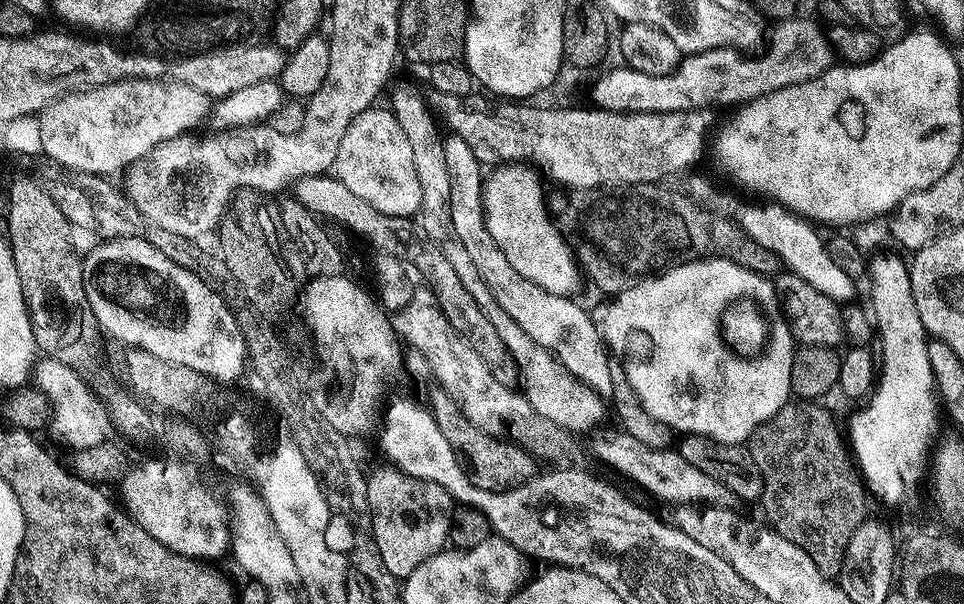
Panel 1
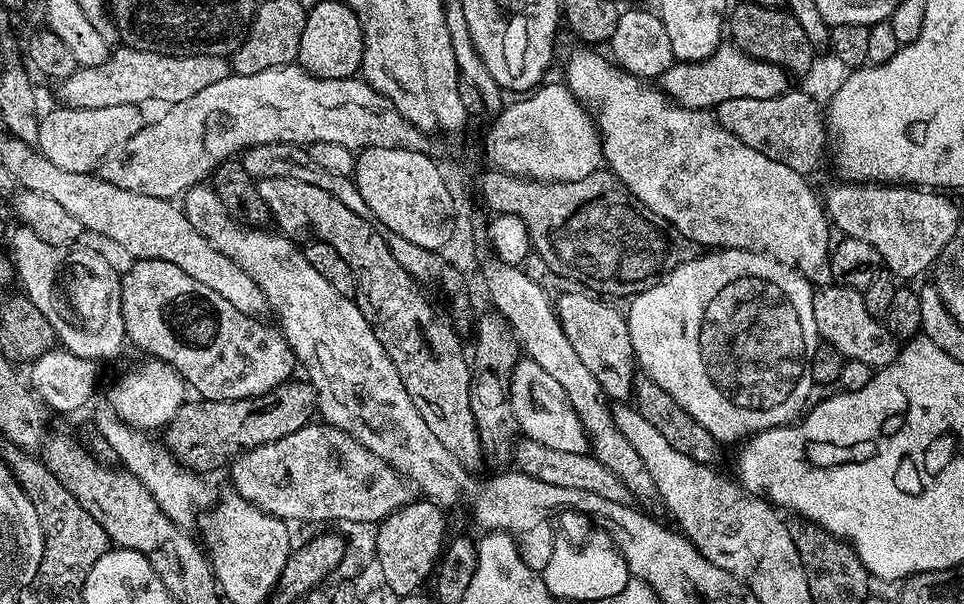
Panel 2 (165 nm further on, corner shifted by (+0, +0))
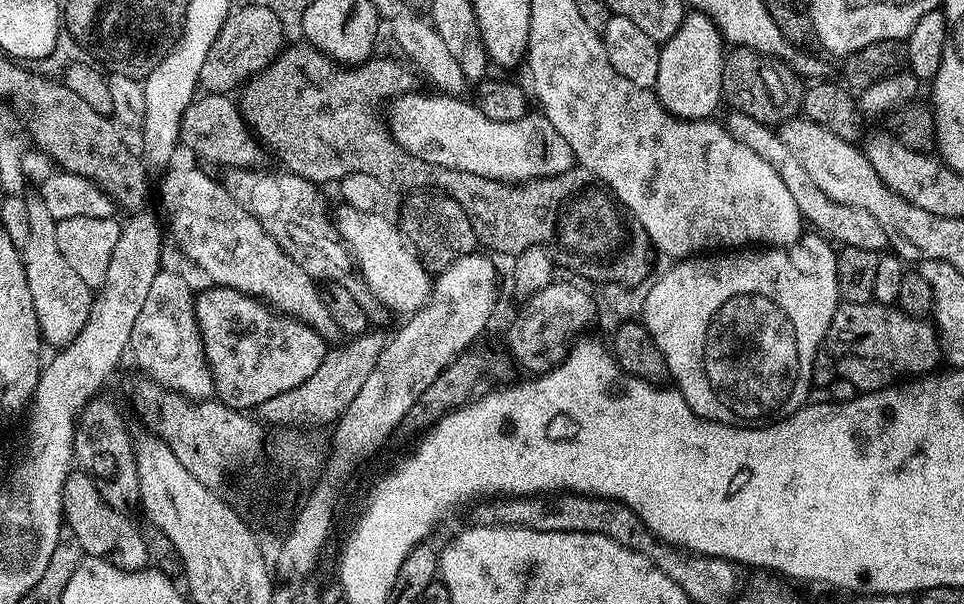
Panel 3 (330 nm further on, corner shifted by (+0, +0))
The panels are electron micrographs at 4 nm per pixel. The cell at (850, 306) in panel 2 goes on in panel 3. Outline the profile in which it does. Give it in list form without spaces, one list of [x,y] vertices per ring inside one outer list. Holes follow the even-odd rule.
[[[869,302],[866,304],[841,303],[828,327],[826,347],[836,363],[839,379],[854,382],[861,393],[877,392],[890,384],[928,374],[941,363],[940,337],[927,319],[907,316],[899,307]]]

